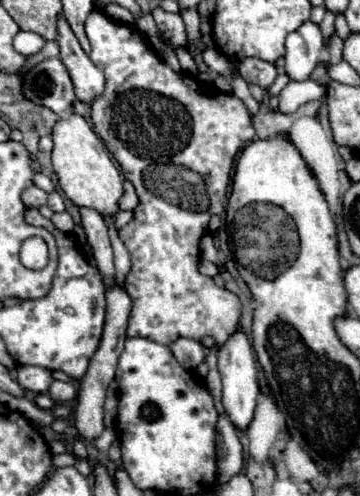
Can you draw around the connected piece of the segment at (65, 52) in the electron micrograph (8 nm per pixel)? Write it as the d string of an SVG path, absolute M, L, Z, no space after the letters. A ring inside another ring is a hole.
M59 16L59 46L61 46L59 58L63 60L71 74L77 98L85 104L91 104L105 90L105 76L81 50L73 30L69 28L63 16Z

